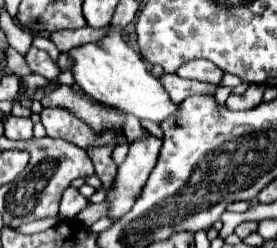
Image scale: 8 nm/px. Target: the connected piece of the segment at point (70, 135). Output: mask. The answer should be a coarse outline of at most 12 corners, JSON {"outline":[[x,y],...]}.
{"outline":[[45,108],[41,124],[47,136],[79,148],[123,142],[121,138],[95,138],[91,130],[65,110]]}

